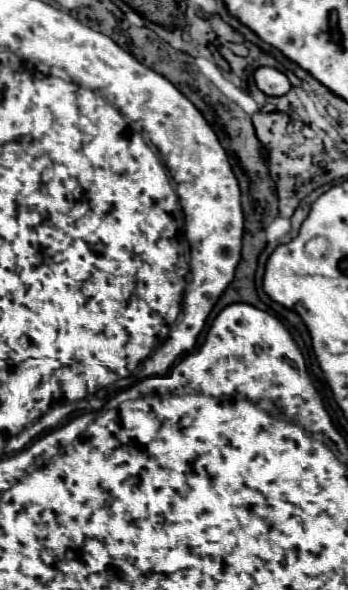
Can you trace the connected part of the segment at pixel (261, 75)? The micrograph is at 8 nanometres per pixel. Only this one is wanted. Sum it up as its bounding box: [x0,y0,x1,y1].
[254,67,290,97]

